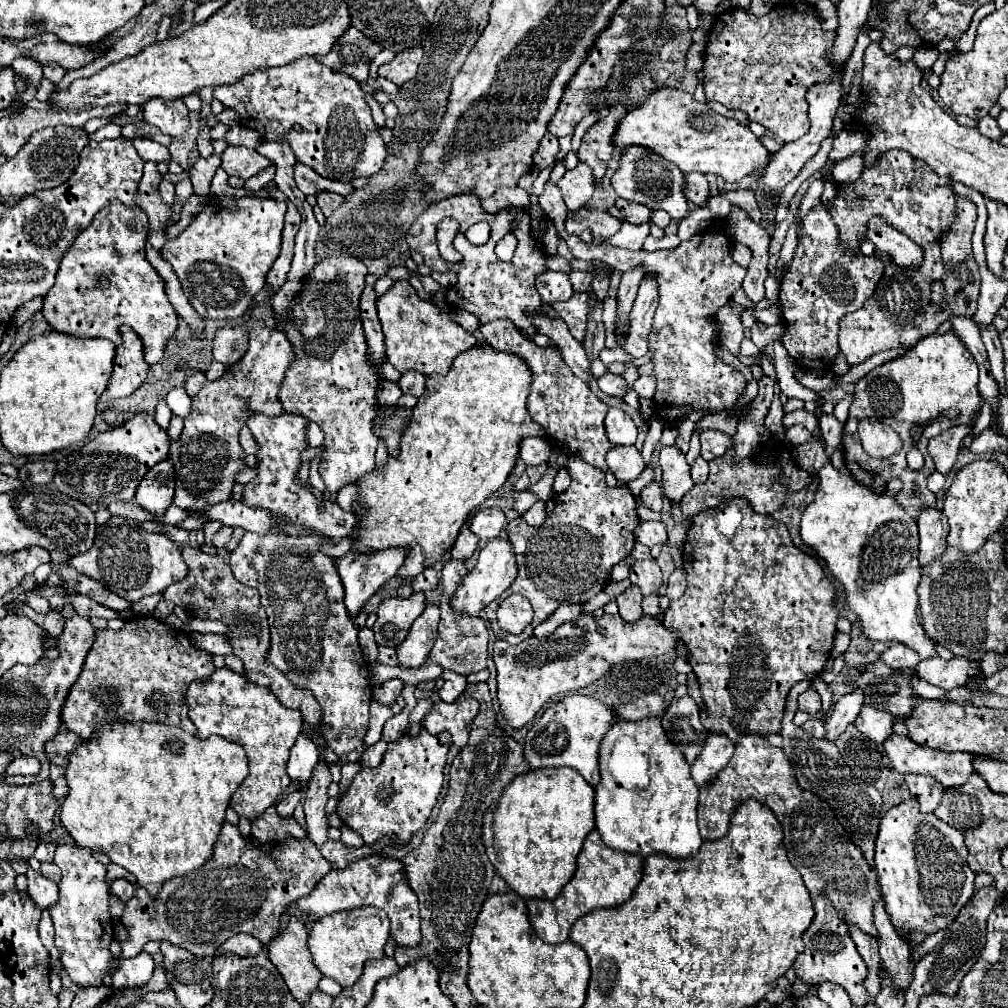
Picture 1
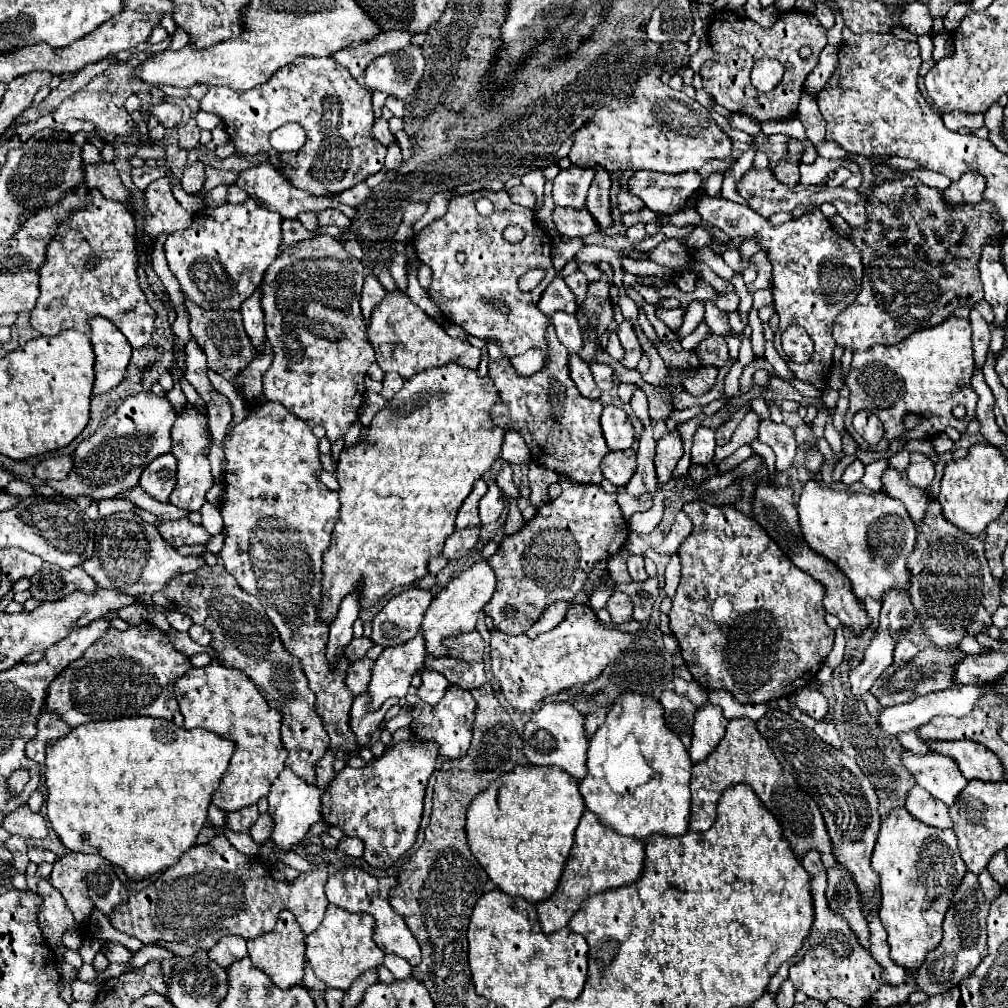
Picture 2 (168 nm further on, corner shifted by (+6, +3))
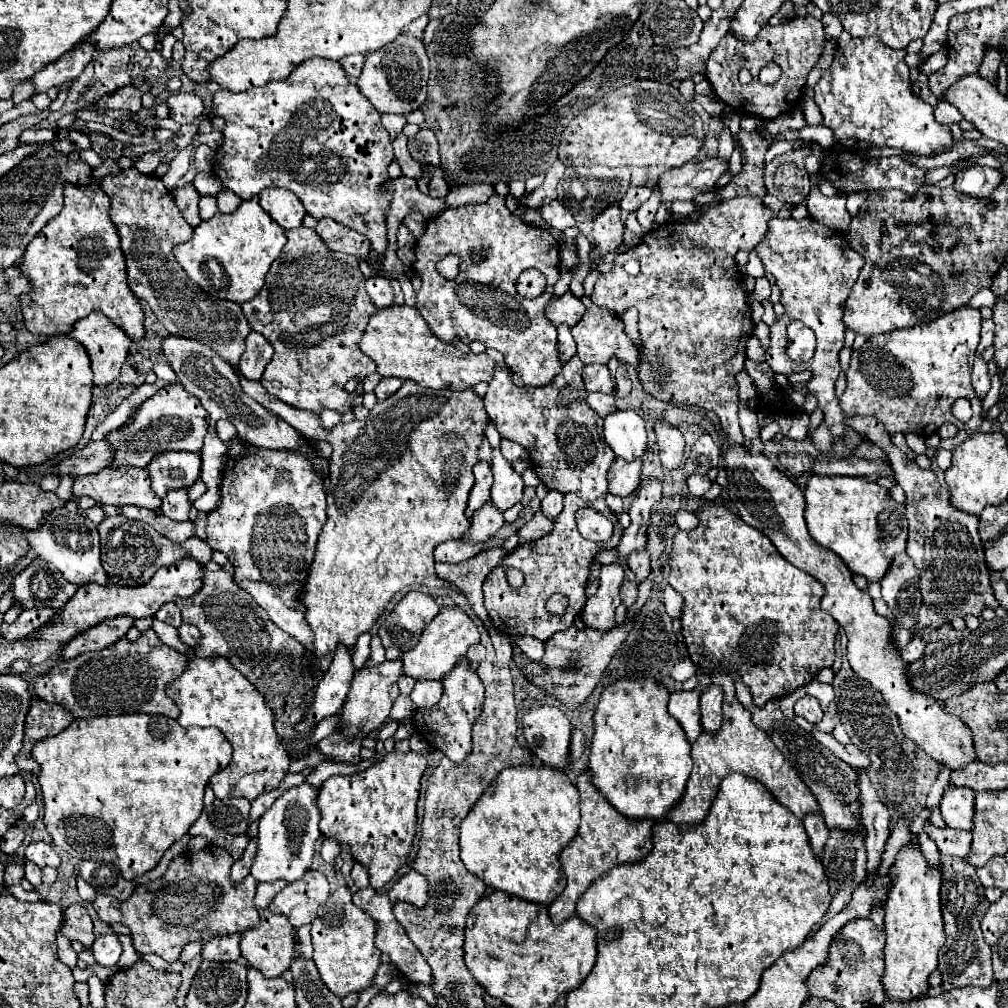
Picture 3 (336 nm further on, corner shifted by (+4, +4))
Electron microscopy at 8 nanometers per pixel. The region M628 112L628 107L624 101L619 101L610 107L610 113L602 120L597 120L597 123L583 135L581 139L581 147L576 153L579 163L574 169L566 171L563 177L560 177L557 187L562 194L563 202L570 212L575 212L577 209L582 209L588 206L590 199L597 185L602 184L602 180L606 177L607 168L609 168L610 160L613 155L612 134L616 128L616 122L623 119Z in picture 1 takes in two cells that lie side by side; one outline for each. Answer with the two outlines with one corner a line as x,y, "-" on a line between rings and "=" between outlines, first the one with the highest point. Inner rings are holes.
619,101
610,107
610,113
583,135
581,147
576,153
579,162
587,164
592,169
594,181
597,185
602,184
606,177
607,168
613,155
612,134
616,128
616,122
623,119
628,112
624,101
=
579,162
574,169
566,171
557,183
563,202
570,212
588,206
596,186
592,169
582,162

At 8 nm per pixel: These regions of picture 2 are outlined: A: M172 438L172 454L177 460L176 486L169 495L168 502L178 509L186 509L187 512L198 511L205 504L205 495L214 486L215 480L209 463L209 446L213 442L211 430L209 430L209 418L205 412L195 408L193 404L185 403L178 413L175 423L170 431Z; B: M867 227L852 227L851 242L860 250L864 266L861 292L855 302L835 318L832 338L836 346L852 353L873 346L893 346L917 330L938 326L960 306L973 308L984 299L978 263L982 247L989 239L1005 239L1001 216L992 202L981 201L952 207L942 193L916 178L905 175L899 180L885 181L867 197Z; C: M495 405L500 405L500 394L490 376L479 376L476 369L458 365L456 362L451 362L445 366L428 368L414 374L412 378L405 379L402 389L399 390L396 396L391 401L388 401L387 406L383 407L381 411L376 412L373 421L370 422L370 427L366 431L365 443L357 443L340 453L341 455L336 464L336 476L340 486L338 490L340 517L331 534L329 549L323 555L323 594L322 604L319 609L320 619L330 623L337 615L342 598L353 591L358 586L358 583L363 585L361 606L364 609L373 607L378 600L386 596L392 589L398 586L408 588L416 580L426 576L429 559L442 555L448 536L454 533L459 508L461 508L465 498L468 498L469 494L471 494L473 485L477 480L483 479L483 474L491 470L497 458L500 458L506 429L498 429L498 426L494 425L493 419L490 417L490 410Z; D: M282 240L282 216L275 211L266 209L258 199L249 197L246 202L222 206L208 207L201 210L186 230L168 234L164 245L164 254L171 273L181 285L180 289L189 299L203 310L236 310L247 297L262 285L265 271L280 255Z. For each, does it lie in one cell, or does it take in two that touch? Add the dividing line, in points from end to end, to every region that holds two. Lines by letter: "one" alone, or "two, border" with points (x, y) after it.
A: one
B: one
C: one
D: one

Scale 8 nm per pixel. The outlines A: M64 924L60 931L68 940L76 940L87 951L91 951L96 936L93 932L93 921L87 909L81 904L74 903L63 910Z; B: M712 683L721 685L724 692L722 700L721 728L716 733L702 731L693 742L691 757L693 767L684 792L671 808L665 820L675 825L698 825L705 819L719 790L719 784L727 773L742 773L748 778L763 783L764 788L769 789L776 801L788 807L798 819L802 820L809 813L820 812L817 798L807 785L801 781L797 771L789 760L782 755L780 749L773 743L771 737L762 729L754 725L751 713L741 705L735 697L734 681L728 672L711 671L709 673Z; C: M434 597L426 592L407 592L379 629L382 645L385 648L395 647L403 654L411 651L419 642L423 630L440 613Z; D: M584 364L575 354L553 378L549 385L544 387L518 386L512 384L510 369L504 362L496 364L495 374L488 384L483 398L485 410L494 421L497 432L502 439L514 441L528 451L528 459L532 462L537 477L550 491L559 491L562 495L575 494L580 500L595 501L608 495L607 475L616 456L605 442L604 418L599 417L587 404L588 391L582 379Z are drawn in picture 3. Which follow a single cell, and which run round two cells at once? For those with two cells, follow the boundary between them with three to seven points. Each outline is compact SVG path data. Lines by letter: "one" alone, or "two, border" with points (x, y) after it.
A: one
B: one
C: one
D: one

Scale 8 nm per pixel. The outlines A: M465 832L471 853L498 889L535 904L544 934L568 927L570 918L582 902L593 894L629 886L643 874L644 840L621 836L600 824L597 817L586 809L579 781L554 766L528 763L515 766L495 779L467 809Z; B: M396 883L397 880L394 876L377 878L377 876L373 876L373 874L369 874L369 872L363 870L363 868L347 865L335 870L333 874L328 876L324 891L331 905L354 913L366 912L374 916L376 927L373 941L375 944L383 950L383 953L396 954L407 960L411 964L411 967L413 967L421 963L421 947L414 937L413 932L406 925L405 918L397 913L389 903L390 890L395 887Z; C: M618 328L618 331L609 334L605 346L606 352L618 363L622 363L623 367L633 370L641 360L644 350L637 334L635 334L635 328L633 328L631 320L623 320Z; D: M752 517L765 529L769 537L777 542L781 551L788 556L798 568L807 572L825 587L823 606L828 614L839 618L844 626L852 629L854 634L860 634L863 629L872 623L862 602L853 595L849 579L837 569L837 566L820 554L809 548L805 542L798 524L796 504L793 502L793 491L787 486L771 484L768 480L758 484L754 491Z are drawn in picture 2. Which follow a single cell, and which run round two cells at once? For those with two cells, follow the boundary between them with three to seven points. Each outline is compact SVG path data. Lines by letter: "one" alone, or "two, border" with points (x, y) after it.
A: two, border (586, 810), (575, 828), (573, 843), (554, 892), (535, 905)
B: one
C: two, border (616, 332), (623, 349), (622, 362)
D: one

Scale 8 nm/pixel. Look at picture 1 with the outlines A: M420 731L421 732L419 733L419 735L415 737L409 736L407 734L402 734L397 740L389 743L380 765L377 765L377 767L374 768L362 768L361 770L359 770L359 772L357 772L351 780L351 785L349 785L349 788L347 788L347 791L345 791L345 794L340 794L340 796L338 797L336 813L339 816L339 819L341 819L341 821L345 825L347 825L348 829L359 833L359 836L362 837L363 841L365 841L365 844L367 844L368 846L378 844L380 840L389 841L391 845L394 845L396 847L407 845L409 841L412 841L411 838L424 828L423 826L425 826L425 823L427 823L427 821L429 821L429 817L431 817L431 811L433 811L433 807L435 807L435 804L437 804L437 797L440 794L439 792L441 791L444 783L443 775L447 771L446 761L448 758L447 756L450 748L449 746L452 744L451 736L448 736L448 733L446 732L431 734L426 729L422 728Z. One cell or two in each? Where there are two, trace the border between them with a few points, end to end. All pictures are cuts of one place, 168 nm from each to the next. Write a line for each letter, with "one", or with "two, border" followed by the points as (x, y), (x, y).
A: one

